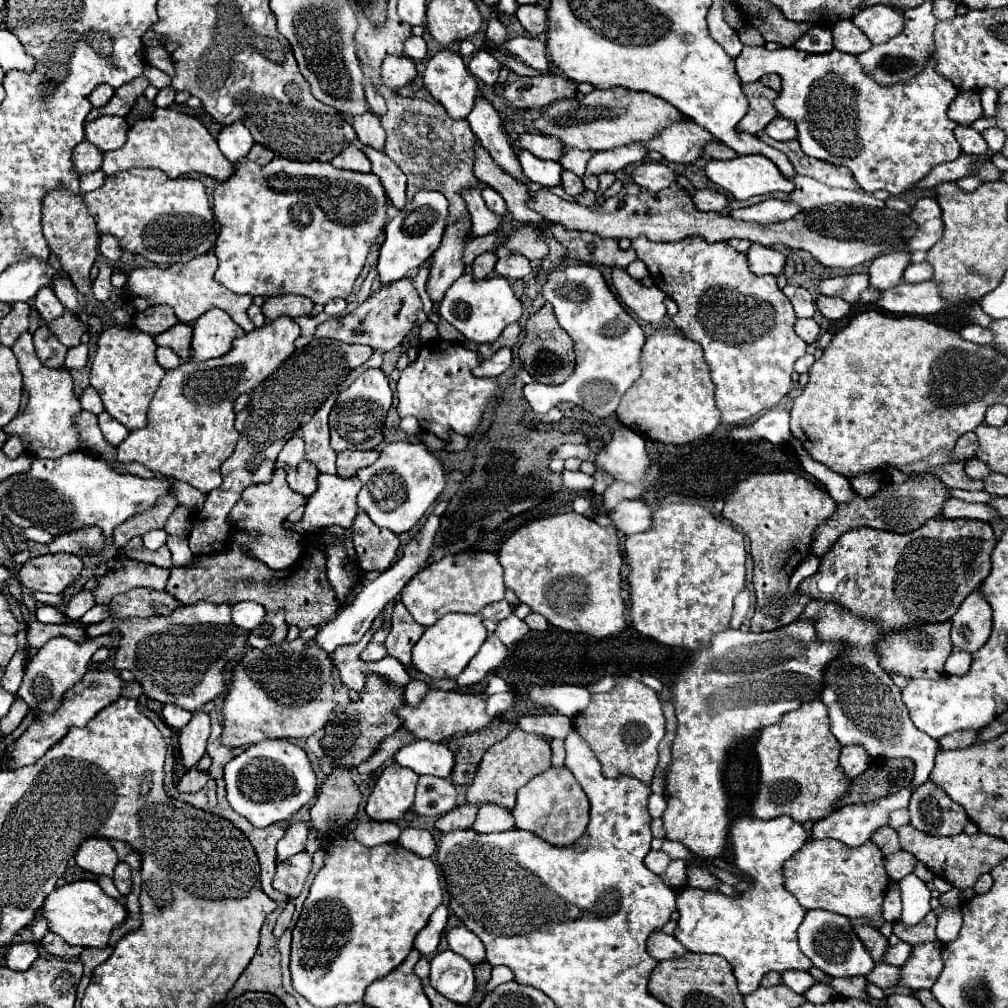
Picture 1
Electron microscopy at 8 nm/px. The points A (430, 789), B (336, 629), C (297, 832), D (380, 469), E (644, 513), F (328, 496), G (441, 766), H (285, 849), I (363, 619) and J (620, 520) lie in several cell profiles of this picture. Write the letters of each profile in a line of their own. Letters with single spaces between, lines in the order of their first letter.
A
B I
C H
D
E J
F
G

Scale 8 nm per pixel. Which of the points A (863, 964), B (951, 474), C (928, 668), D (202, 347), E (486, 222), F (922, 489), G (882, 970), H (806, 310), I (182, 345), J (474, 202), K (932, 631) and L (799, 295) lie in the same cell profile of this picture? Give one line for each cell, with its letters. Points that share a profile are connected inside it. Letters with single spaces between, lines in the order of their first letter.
A
B
C K
D
E J
F
G
H L
I

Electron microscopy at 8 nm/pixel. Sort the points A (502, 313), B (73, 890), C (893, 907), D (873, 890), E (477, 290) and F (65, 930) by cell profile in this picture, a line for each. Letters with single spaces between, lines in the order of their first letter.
A E
B F
C
D

